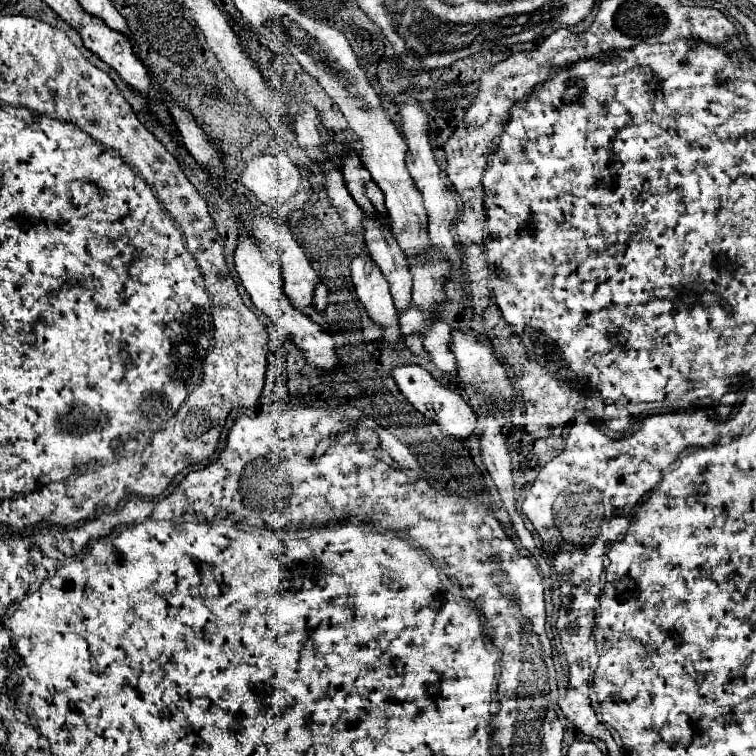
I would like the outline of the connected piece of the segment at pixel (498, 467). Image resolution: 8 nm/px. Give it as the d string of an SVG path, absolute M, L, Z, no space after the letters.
M485 429L479 437L481 441L481 457L483 463L493 477L501 501L509 513L515 513L515 497L513 497L513 479L511 479L511 459L499 429Z

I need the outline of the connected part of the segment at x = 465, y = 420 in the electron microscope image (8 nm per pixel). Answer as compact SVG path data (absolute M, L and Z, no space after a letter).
M395 365L391 371L399 391L403 393L403 397L421 413L425 413L427 417L437 417L433 421L437 421L437 425L441 427L445 437L455 437L455 439L467 439L473 431L475 431L475 413L471 411L471 407L463 401L463 397L447 387L441 379L435 379L429 371L425 371L421 365Z

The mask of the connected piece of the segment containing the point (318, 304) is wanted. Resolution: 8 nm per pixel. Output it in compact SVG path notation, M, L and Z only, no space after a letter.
M319 283L313 293L313 309L321 311L321 309L325 309L325 305L327 305L327 287L323 283Z

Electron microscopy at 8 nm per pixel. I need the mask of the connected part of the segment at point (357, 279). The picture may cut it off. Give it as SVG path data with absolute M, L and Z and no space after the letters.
M355 255L351 259L351 279L355 285L355 293L365 305L369 317L385 329L383 341L399 345L399 313L393 305L389 283L385 281L381 269L377 269L371 257Z

